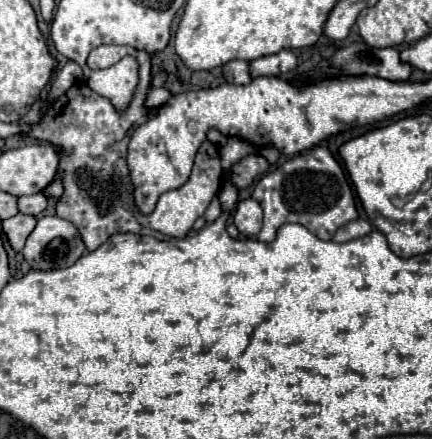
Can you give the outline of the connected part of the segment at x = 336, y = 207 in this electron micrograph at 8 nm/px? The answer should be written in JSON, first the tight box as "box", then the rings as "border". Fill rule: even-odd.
{"box":[252,147,356,243],"border":[[[314,147],[308,153],[294,155],[284,161],[278,169],[266,173],[254,187],[252,199],[256,199],[264,209],[264,225],[256,235],[258,241],[270,243],[276,237],[276,231],[284,223],[300,223],[316,237],[328,241],[338,227],[356,219],[356,205],[352,189],[346,181],[346,175],[340,163],[332,157],[326,147]]]}

